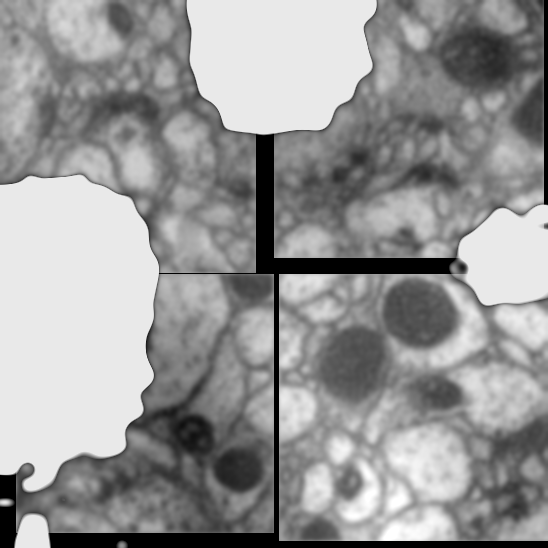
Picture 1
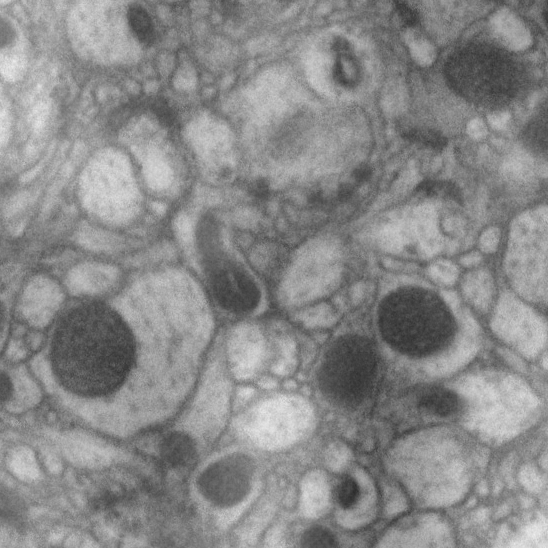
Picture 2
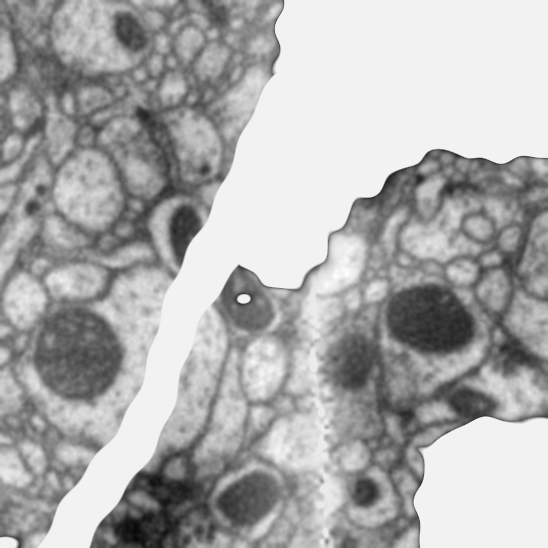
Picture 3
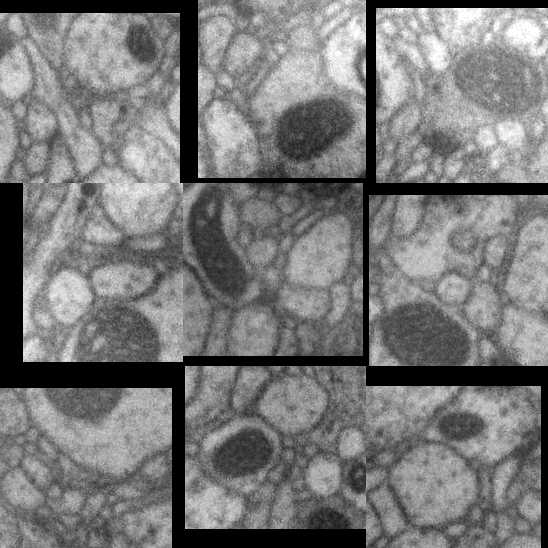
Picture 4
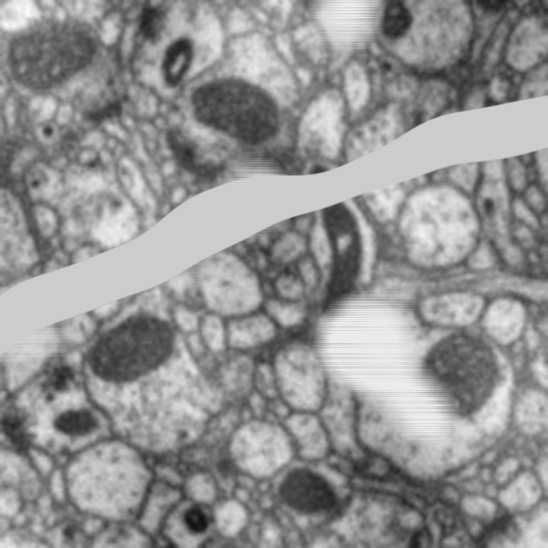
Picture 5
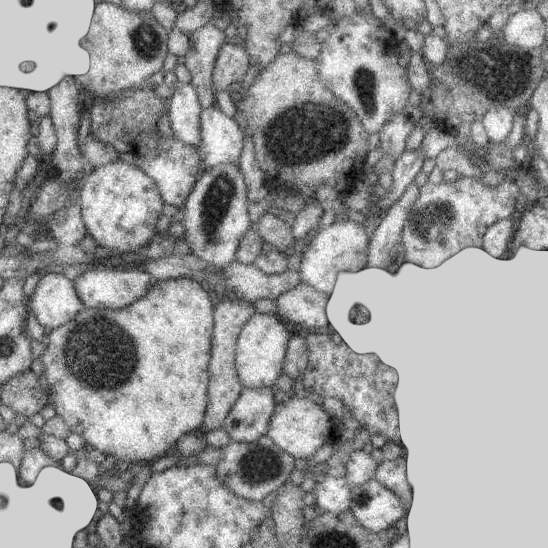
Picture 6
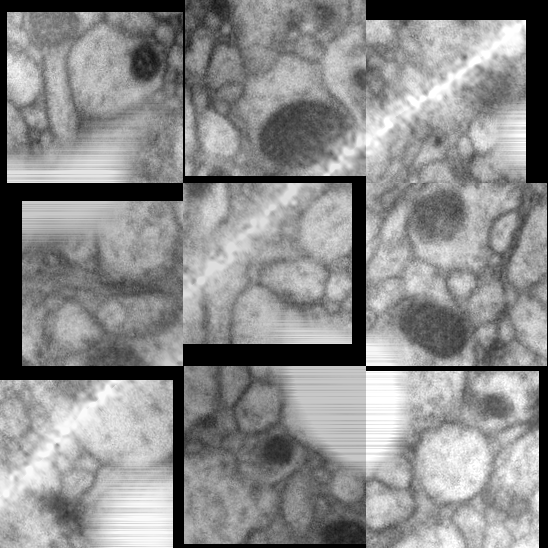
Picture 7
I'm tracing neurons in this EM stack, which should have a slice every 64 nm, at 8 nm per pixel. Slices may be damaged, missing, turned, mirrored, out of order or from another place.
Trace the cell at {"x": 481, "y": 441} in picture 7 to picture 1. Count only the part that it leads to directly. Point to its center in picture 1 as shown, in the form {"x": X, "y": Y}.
{"x": 431, "y": 459}

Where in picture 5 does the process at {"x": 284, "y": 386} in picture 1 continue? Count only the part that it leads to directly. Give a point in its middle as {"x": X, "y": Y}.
{"x": 258, "y": 448}

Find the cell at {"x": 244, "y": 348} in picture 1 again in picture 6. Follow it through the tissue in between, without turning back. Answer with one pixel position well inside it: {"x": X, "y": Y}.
{"x": 263, "y": 347}

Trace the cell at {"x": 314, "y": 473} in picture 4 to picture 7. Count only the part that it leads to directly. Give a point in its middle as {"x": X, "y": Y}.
{"x": 350, "y": 485}

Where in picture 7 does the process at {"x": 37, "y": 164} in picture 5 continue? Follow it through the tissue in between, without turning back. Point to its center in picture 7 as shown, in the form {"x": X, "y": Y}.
{"x": 450, "y": 218}

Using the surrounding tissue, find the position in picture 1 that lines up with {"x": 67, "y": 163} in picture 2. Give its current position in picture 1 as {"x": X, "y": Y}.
{"x": 48, "y": 162}

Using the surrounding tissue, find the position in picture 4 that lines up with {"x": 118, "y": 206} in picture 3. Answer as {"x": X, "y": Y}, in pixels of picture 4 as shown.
{"x": 165, "y": 205}

